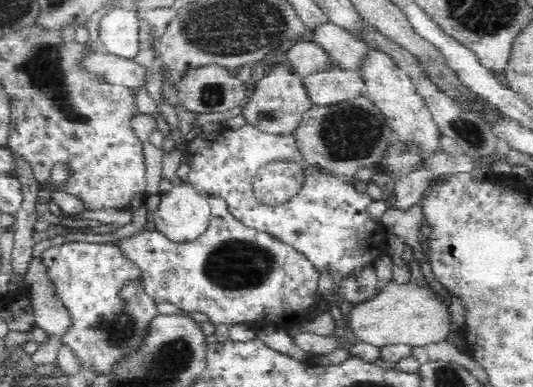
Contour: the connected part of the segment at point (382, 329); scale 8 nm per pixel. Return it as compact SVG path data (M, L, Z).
M426 281L421 284L385 282L370 300L360 302L352 307L348 314L348 322L352 334L359 341L368 342L375 347L387 344L409 344L410 346L426 346L432 342L447 341L452 332L450 308L443 290L436 284Z

